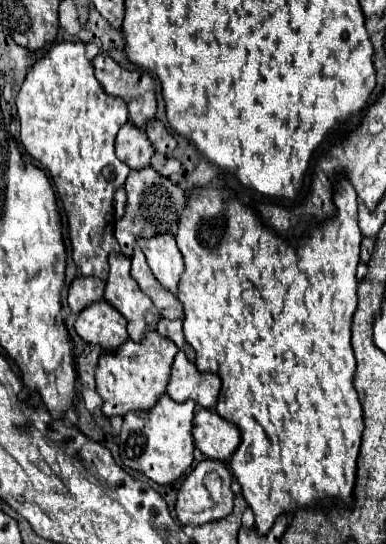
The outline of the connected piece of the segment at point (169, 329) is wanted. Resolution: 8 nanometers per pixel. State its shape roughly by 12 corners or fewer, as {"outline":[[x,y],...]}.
{"outline":[[182,320],[158,322],[158,334],[166,336],[194,362],[196,352],[182,334]]}

